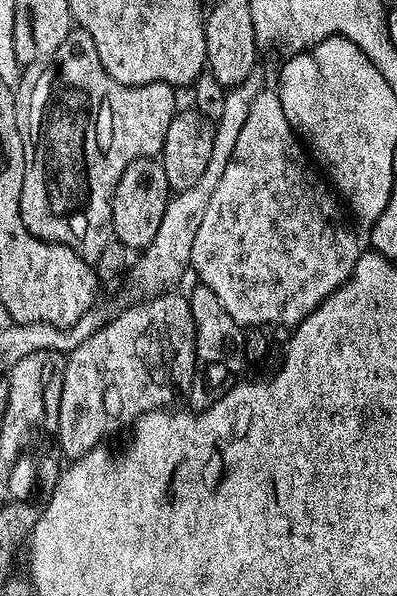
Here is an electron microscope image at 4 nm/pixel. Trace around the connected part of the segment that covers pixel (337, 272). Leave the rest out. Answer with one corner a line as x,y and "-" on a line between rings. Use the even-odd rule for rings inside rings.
256,90
253,101
249,105
249,115
245,117
245,123
241,125
241,131
237,133
237,143
233,145
233,153
229,165
225,165
225,173
221,173
221,181
217,181
217,189
213,189
213,197
209,197
209,205
205,209
205,217
201,217
201,225
197,225
197,235
193,237
193,249
191,250
190,266
195,267
199,274
198,282
217,293
217,301
225,305
225,313
233,317
240,325
268,325
267,323
280,323
286,329
294,329
300,321
309,317
313,309
322,305
335,290
351,276
361,254
361,246
355,240
353,232
347,228
343,220
344,208
337,198
336,192
329,186
328,180
322,174
319,175
311,168
312,160
297,134
296,128
291,126
285,117
285,109
281,109
278,90

